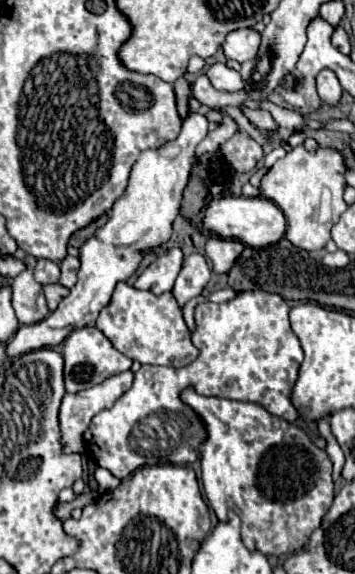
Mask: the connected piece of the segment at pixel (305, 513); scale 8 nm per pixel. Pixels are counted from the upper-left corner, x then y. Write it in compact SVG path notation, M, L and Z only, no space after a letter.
M194 387L184 389L180 399L192 407L206 425L206 439L200 443L202 487L216 517L228 519L228 509L236 511L242 521L242 541L248 549L256 549L264 555L290 555L300 551L308 541L308 535L320 527L320 521L334 499L332 461L328 453L318 449L300 427L268 413L258 403L202 397Z

